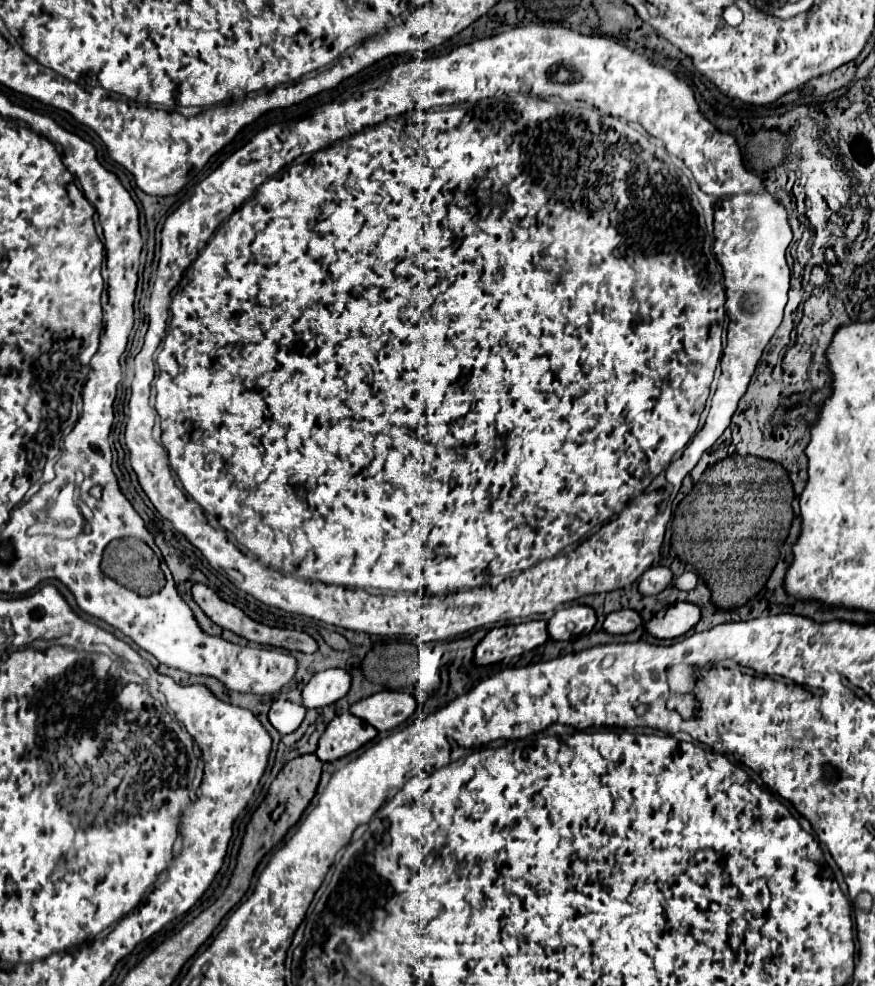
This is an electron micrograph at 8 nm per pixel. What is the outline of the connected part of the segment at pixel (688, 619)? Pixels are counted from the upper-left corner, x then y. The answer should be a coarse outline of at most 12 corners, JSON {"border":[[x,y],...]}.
{"border":[[694,603],[668,607],[650,619],[646,631],[656,639],[676,639],[700,621]]}

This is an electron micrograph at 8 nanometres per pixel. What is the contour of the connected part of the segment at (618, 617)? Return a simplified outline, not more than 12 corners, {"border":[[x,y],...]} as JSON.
{"border":[[614,611],[604,621],[604,631],[624,635],[642,625],[636,611]]}

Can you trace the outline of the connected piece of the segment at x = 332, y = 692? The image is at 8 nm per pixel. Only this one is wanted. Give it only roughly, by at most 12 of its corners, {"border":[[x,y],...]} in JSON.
{"border":[[326,669],[304,685],[300,705],[322,709],[350,689],[350,673]]}

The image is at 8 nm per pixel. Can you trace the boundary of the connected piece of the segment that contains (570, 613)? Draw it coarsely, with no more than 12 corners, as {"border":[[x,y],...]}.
{"border":[[570,605],[548,621],[554,641],[586,635],[596,613],[586,605]]}

